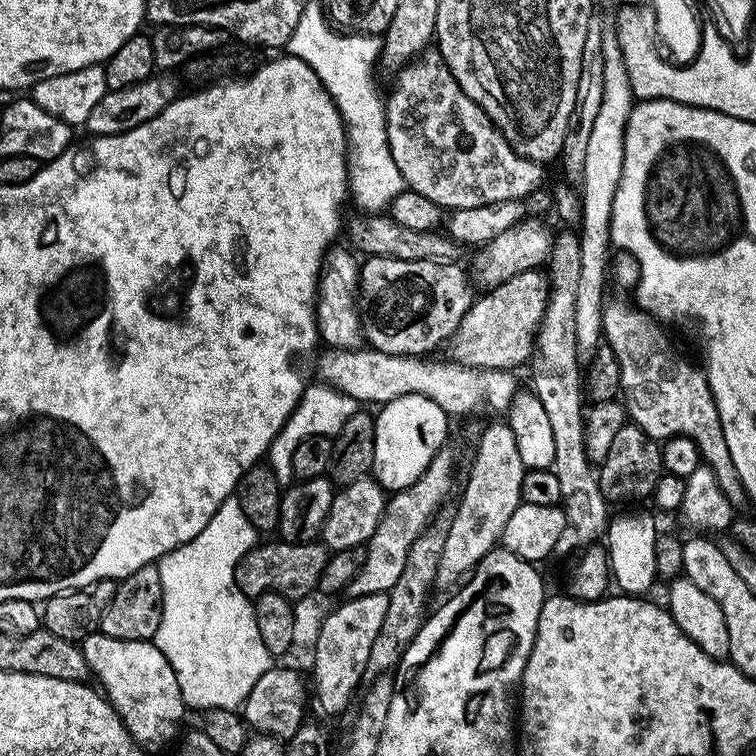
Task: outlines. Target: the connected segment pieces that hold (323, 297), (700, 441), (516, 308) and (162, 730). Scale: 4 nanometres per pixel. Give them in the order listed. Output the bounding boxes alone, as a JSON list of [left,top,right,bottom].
[[316,246,365,349],[602,299,745,506],[451,271,548,370],[82,630,186,749]]

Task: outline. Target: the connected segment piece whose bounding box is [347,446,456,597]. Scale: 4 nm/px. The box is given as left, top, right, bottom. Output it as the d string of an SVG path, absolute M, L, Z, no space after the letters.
M445 446L436 451L430 466L422 470L415 482L387 497L384 513L378 522L378 530L374 530L366 545L366 562L362 564L362 570L354 574L354 582L350 582L348 587L349 597L390 591L394 582L398 582L399 576L402 575L406 556L410 554L410 546L414 546L414 540L422 534L432 517L445 507L444 496L451 494L455 480L456 452L451 446Z

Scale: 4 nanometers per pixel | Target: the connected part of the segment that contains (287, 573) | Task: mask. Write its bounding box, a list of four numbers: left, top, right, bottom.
[236,543,330,602]

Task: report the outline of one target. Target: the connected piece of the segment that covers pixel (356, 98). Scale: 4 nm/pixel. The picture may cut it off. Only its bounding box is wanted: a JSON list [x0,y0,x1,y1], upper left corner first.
[286,2,406,214]

